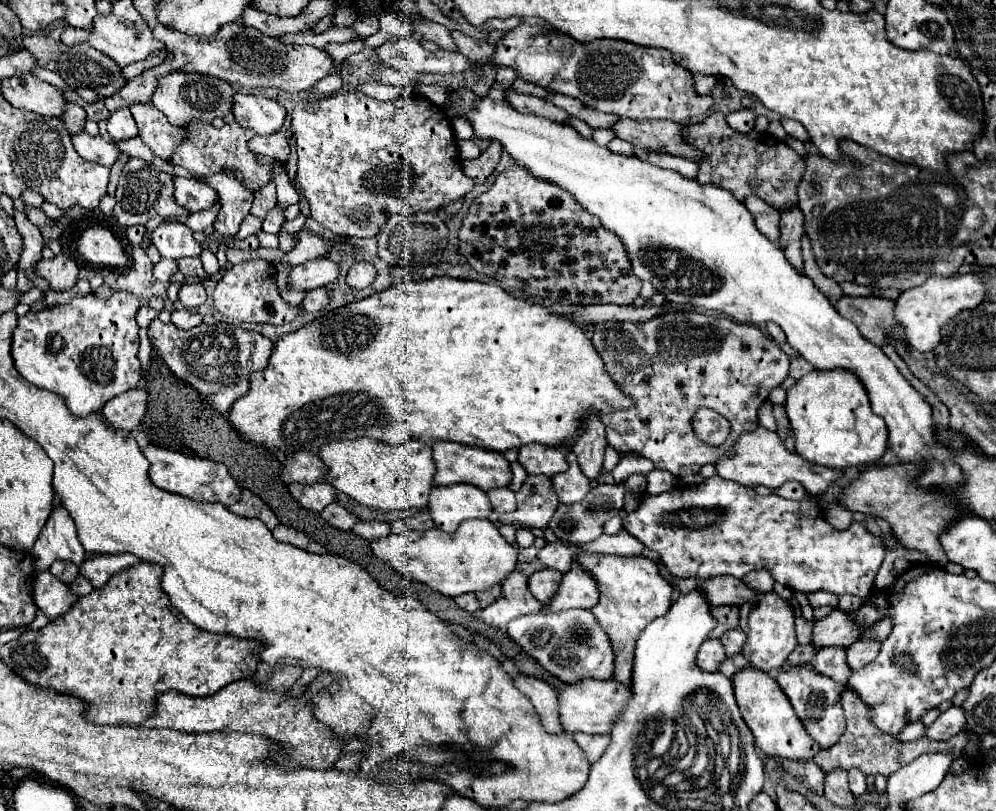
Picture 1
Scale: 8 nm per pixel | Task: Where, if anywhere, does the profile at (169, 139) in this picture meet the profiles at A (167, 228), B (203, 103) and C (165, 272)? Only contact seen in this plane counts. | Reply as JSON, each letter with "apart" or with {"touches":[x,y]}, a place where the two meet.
{"A":"apart","B":{"touches":[165,116]},"C":"apart"}

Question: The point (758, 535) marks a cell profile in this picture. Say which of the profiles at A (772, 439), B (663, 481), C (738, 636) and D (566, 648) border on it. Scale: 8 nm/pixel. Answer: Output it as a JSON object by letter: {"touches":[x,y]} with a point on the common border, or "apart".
{"A":{"touches":[734,481]},"B":{"touches":[660,493]},"C":"apart","D":"apart"}

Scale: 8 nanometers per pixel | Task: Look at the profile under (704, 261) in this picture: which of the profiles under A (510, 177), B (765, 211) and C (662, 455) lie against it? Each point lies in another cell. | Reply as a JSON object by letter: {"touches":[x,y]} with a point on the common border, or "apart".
{"A":{"touches":[589,213]},"B":{"touches":[755,224]},"C":{"touches":[727,316]}}

